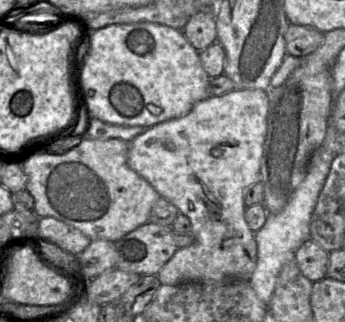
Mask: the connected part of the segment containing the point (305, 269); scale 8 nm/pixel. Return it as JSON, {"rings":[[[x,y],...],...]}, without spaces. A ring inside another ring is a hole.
{"rings":[[[309,238],[297,249],[295,260],[302,274],[316,282],[327,277],[329,253]]]}

